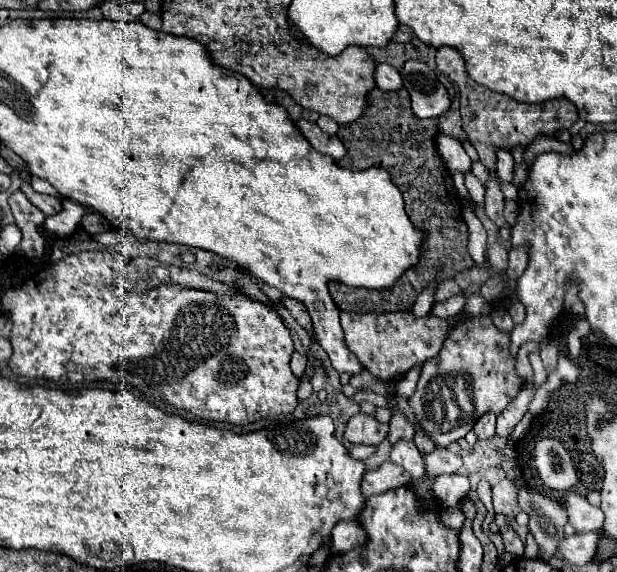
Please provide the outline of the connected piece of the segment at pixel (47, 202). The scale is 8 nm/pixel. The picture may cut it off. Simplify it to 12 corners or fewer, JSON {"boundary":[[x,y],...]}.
{"boundary":[[31,184],[21,190],[45,216],[61,212],[61,200],[39,194]]}

